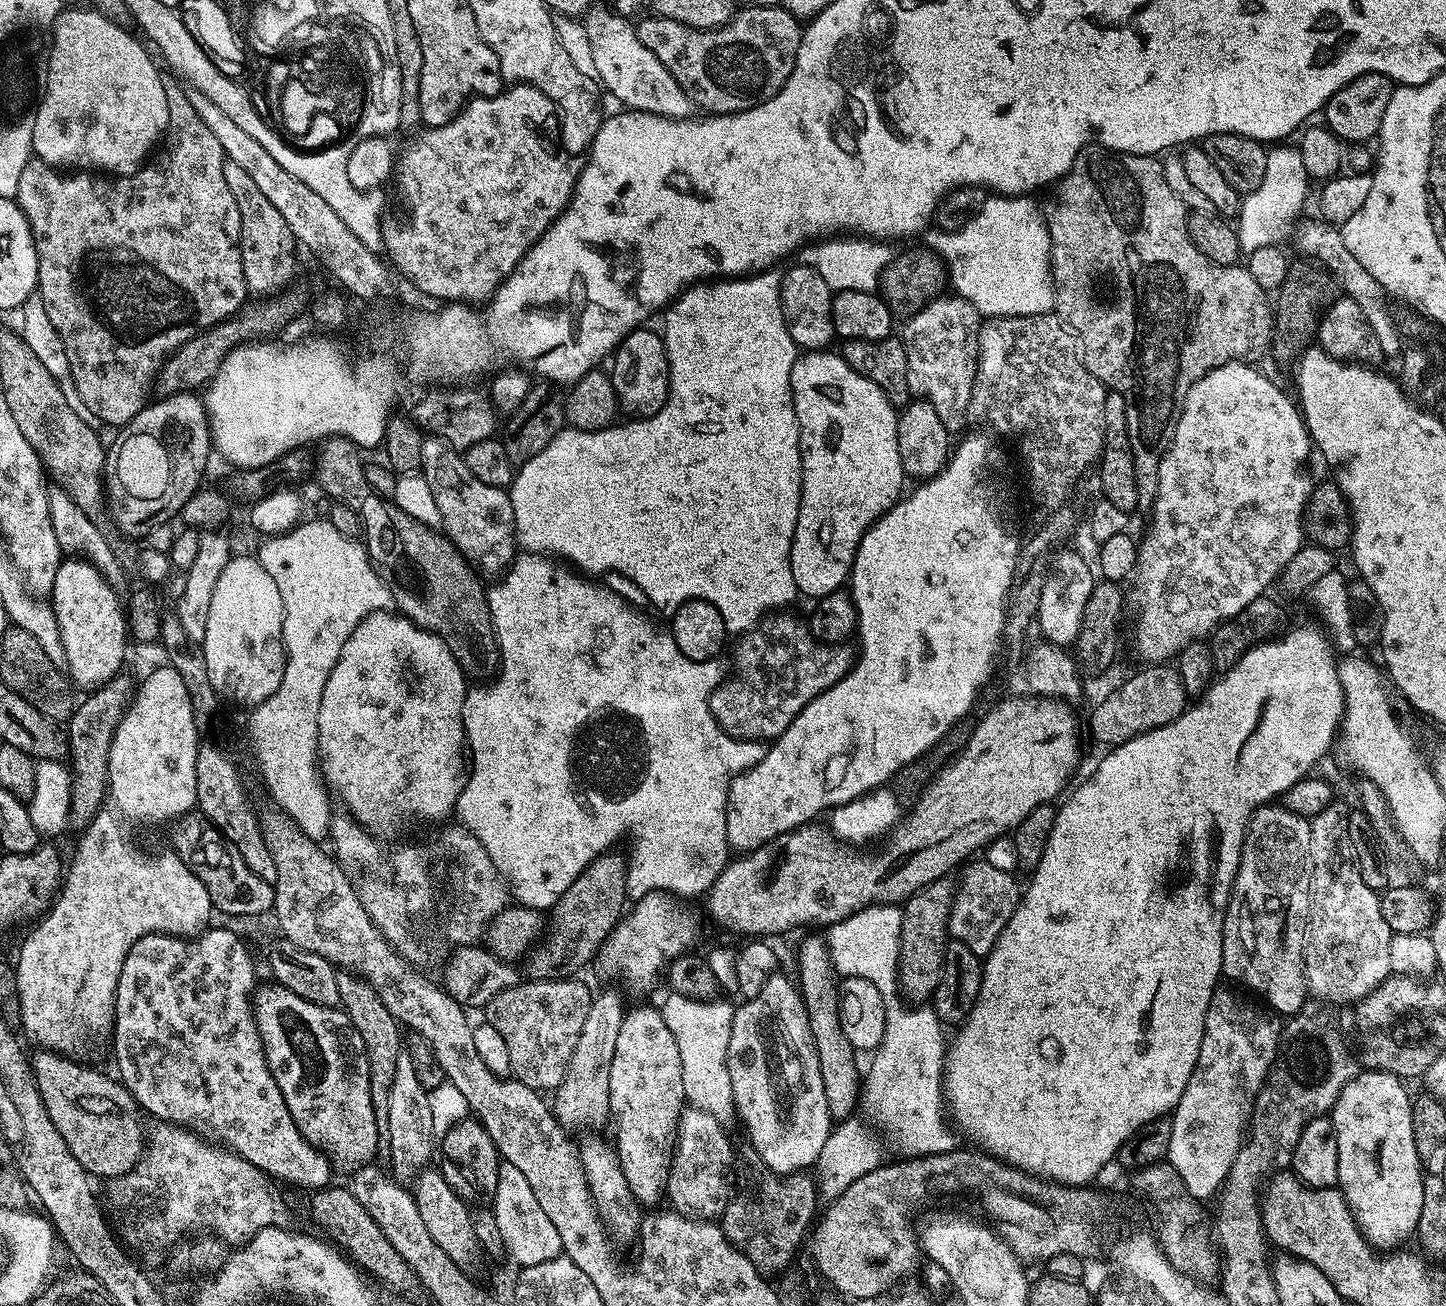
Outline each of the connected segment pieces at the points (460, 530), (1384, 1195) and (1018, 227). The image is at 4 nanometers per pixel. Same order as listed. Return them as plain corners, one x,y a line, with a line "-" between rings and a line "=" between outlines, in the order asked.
431,434
424,436
419,471
424,473
426,482
430,482
430,494
434,494
434,502
438,502
442,514
443,535
452,547
469,561
480,563
488,572
507,569
514,560
511,495
505,489
478,482
478,478
470,474
463,455
451,448
447,440
=
1357,1071
1356,1077
1338,1094
1330,1119
1338,1138
1338,1185
1346,1202
1352,1207
1360,1233
1377,1250
1392,1250
1415,1233
1422,1214
1425,1173
1420,1172
1422,1161
1414,1146
1412,1125
1413,1097
1404,1089
1405,1081
1390,1072
=
999,194
989,195
988,201
978,210
974,218
970,218
961,228
954,232
933,231
932,244
942,259
948,260
948,268
952,271
952,284
955,295
963,300
969,300
984,318
1005,318
1007,316
1043,316
1051,313
1054,308
1052,299
1052,281
1050,279
1050,257
1052,255
1052,243
1048,238
1048,227
1044,225
1044,217
1041,209
1036,209
1036,204
1027,195
1023,196
1001,196

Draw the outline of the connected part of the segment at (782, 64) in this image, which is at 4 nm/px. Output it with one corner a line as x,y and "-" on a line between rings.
783,6
745,7
743,11
737,11
724,27
711,30
691,28
682,22
667,20
659,14
653,14
641,24
637,23
635,30
638,42
642,42
642,46
646,46
650,54
662,62
662,66
666,66
668,73
675,78
678,86
682,86
697,109
705,108
705,113
708,114
735,114
774,99
782,86
786,86
798,58
802,35
801,21

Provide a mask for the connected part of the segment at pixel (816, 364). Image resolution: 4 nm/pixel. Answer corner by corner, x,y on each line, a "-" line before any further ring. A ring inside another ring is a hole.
832,350
805,351
803,354
797,355
796,365
792,368
792,401
794,402
794,410
800,427
802,490
800,491
798,522
796,523
792,549
790,550
790,570
794,574
796,590
801,597
813,596
813,598
819,598
829,596
831,592
839,592
849,583
852,575
852,563
865,530
872,527
873,522
883,512
887,512
897,500
901,499
902,493
905,491
904,480
906,481
906,473
902,466
902,458
898,454
898,426
896,425
898,412
897,409
892,407
892,403
886,398
886,394
882,394
882,390
878,390
878,386
874,386
874,382
870,382
870,378
862,378
862,374
855,372
844,361
843,355
836,353
835,356

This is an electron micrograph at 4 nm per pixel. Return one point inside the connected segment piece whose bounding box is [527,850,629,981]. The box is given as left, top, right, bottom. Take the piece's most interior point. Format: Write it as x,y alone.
583,919

